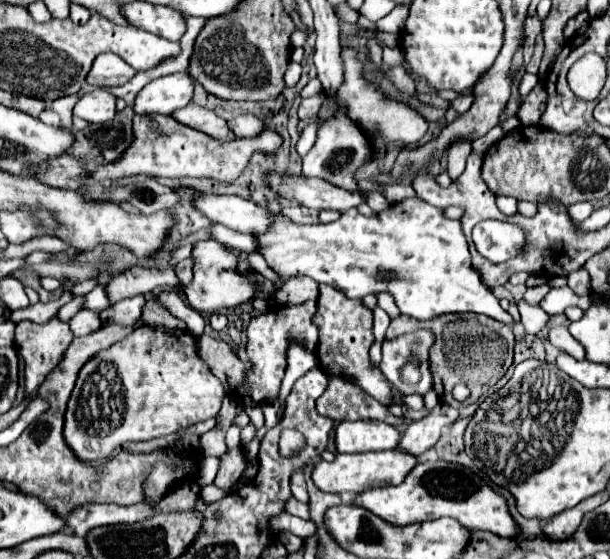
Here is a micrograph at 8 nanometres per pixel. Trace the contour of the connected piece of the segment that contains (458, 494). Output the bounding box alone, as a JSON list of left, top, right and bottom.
[352,460,518,536]

